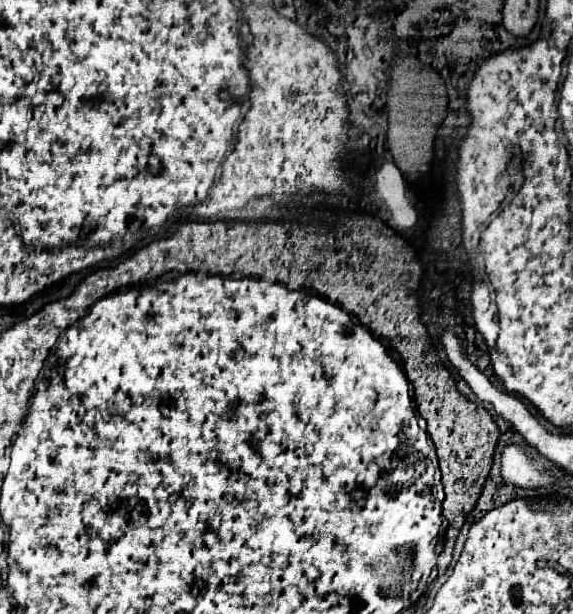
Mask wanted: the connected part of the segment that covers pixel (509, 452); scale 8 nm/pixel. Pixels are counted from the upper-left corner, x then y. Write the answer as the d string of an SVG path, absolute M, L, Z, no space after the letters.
M510 444L502 450L502 478L522 488L540 488L556 482L550 474L536 468L532 458L528 458L526 452L516 444Z

